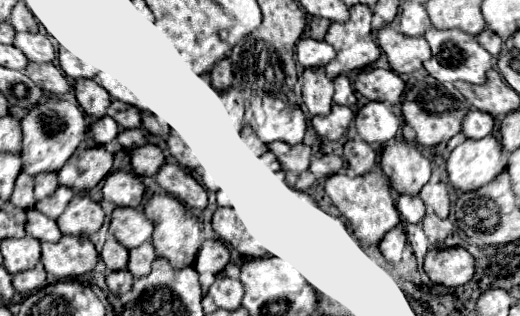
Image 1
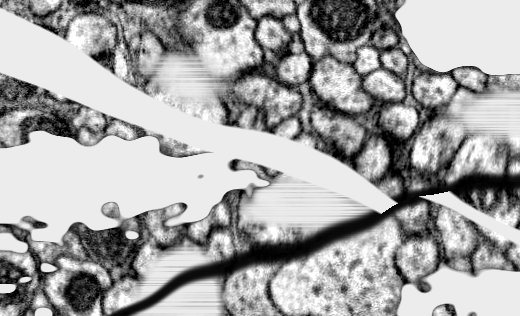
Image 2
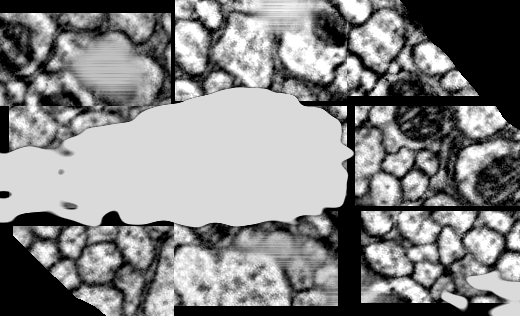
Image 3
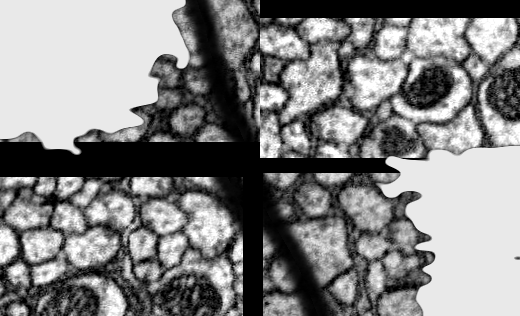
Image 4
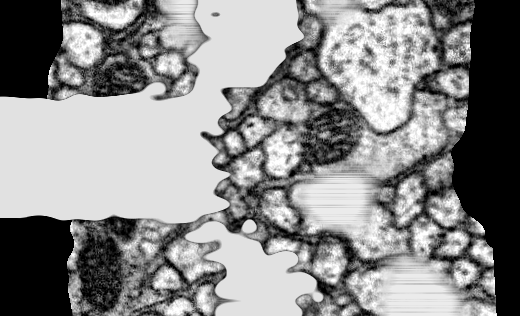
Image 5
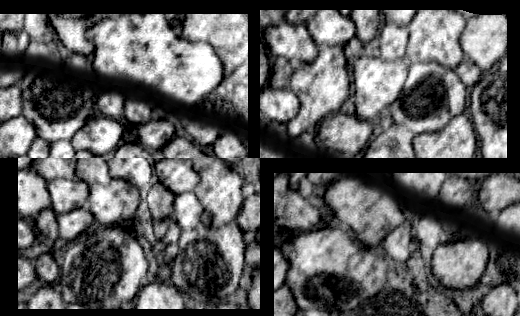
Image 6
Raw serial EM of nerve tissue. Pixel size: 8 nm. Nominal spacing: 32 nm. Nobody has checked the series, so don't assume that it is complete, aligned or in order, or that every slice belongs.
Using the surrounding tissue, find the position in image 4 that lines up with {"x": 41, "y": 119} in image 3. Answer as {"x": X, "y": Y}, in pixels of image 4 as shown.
{"x": 432, "y": 47}

